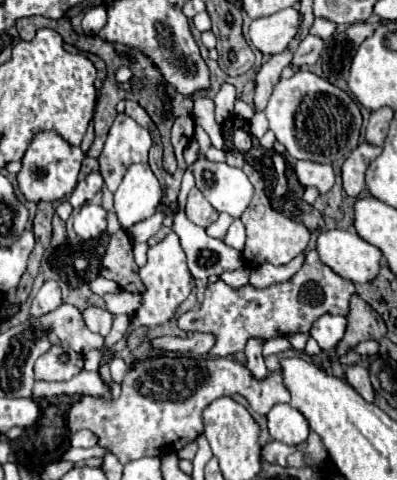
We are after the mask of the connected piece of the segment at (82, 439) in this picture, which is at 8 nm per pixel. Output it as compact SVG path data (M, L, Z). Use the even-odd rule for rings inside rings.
M83 428L83 430L75 432L75 436L73 436L73 440L71 440L71 446L75 446L75 448L91 448L91 446L95 446L97 442L99 442L99 438L97 438L91 430Z

